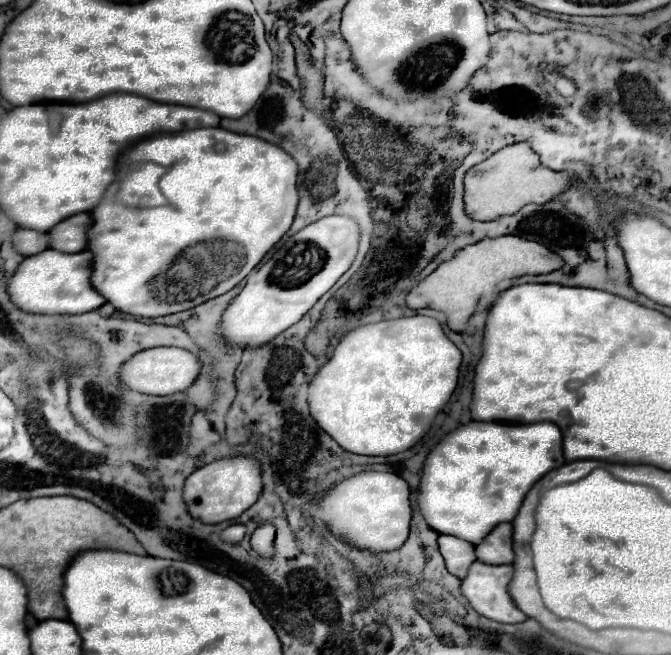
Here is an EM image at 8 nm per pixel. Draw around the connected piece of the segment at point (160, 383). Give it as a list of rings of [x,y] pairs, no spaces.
[[[148,348],[138,352],[136,356],[128,358],[118,372],[118,378],[124,386],[130,390],[142,392],[142,394],[154,394],[154,396],[168,396],[176,392],[184,392],[194,384],[194,380],[200,374],[200,362],[194,354],[182,348]]]

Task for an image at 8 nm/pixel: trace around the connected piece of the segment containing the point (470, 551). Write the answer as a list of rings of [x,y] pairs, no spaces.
[[[440,536],[438,548],[440,548],[440,554],[444,556],[448,572],[458,578],[464,578],[470,564],[476,560],[474,546],[456,536]]]

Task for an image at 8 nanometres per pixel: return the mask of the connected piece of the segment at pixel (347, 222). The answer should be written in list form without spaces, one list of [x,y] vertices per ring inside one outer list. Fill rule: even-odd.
[[[326,216],[318,222],[308,224],[298,234],[290,236],[282,248],[278,248],[270,260],[266,260],[256,272],[246,278],[242,292],[228,304],[220,320],[220,338],[228,346],[238,348],[260,348],[274,340],[280,332],[300,322],[302,316],[326,294],[338,278],[350,268],[358,252],[358,224],[348,216]],[[298,246],[314,246],[316,256],[310,256],[304,266],[302,252]]]

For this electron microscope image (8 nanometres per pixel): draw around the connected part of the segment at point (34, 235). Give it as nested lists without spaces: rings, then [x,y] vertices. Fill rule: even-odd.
[[[18,228],[12,234],[12,246],[22,256],[32,256],[32,254],[38,254],[38,252],[42,252],[42,250],[48,248],[48,236],[46,236],[46,232]]]

